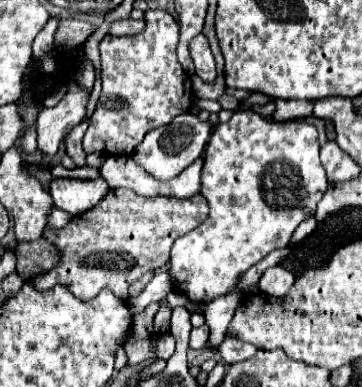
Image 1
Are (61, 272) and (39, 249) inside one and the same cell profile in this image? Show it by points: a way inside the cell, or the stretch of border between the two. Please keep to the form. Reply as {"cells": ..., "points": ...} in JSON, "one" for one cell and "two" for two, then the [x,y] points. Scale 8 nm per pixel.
{"cells":"two","points":[[30,280],[31,277],[48,272],[49,269],[53,268],[53,265],[57,264],[57,248],[53,247],[53,244],[43,237]]}

